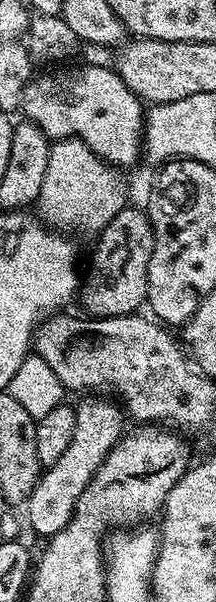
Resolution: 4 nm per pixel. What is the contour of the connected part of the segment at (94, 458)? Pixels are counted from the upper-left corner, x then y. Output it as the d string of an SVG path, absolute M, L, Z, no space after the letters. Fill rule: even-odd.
M88 396L81 402L84 403L75 407L74 437L71 438L66 452L62 452L57 462L41 473L27 502L22 506L27 529L41 534L41 539L44 540L66 528L78 504L78 496L86 492L86 484L90 484L94 472L98 472L102 460L106 460L108 453L113 450L126 430L123 411L111 397Z

